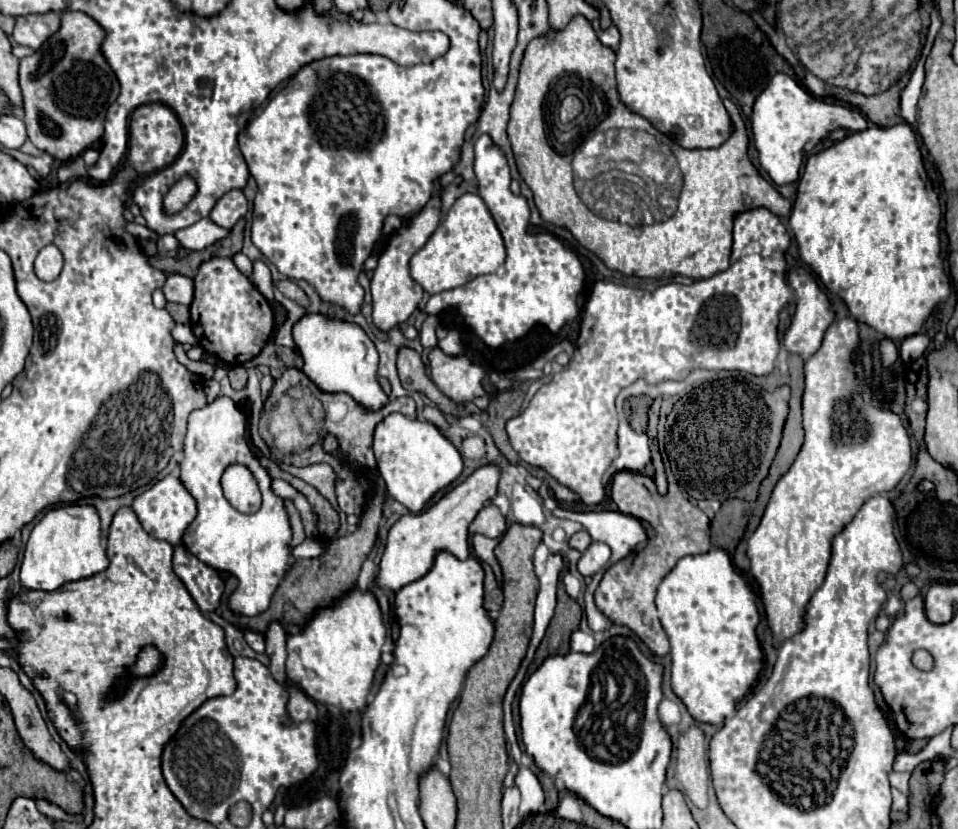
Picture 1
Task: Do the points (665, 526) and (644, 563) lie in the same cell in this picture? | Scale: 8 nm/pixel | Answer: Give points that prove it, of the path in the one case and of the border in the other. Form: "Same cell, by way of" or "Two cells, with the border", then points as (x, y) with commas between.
Same cell, by way of (663, 550)

